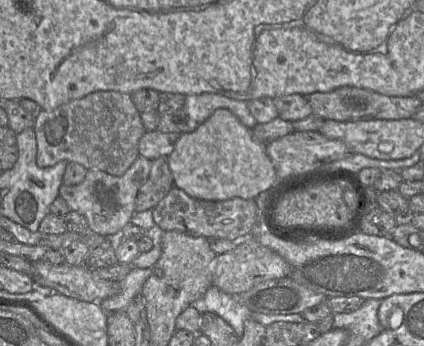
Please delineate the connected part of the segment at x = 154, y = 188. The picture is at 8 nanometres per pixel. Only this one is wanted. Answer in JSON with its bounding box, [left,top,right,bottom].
[135,156,174,212]

